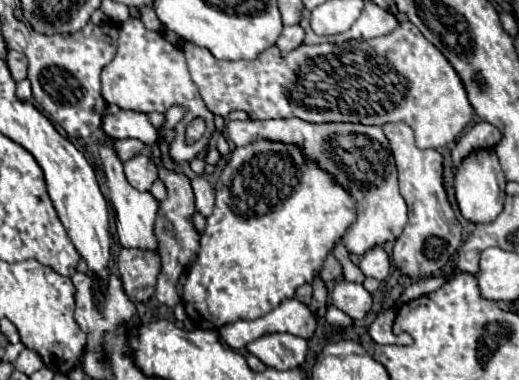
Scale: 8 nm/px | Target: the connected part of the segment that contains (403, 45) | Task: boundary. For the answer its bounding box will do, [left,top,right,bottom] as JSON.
[182,22,472,148]

